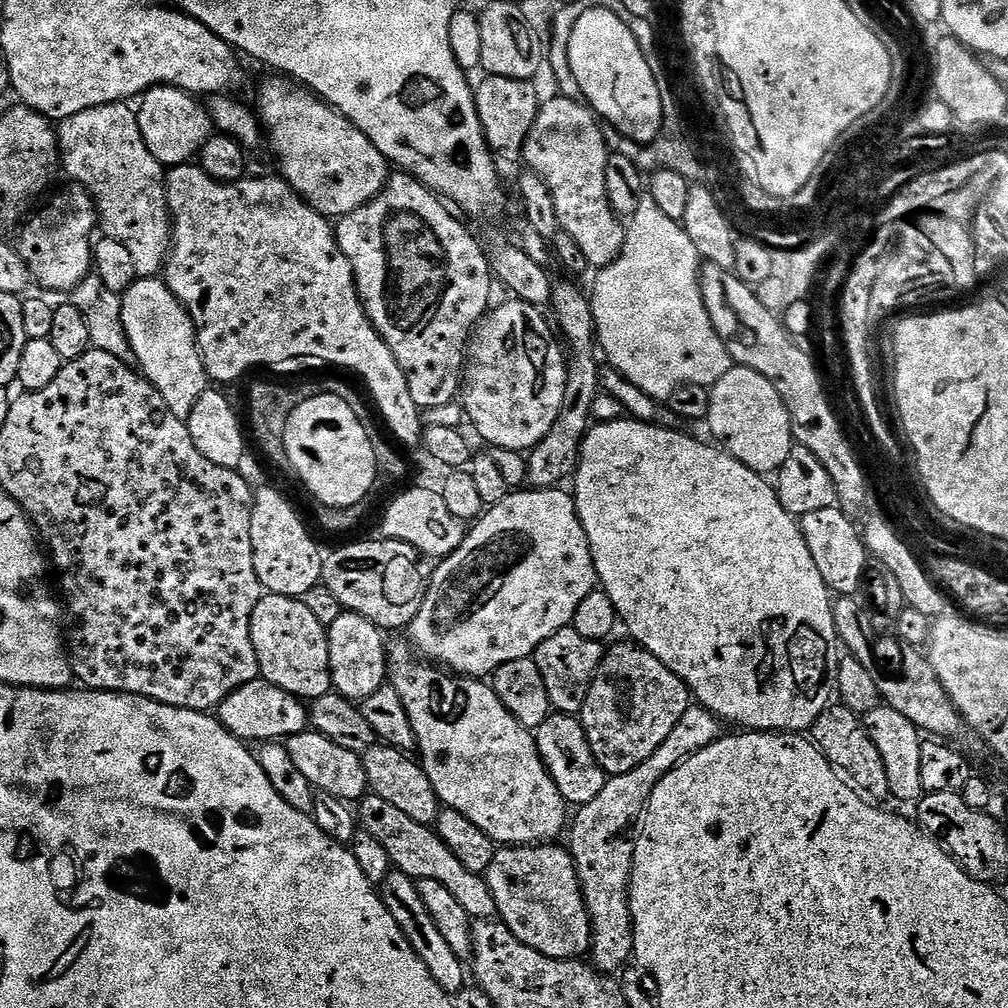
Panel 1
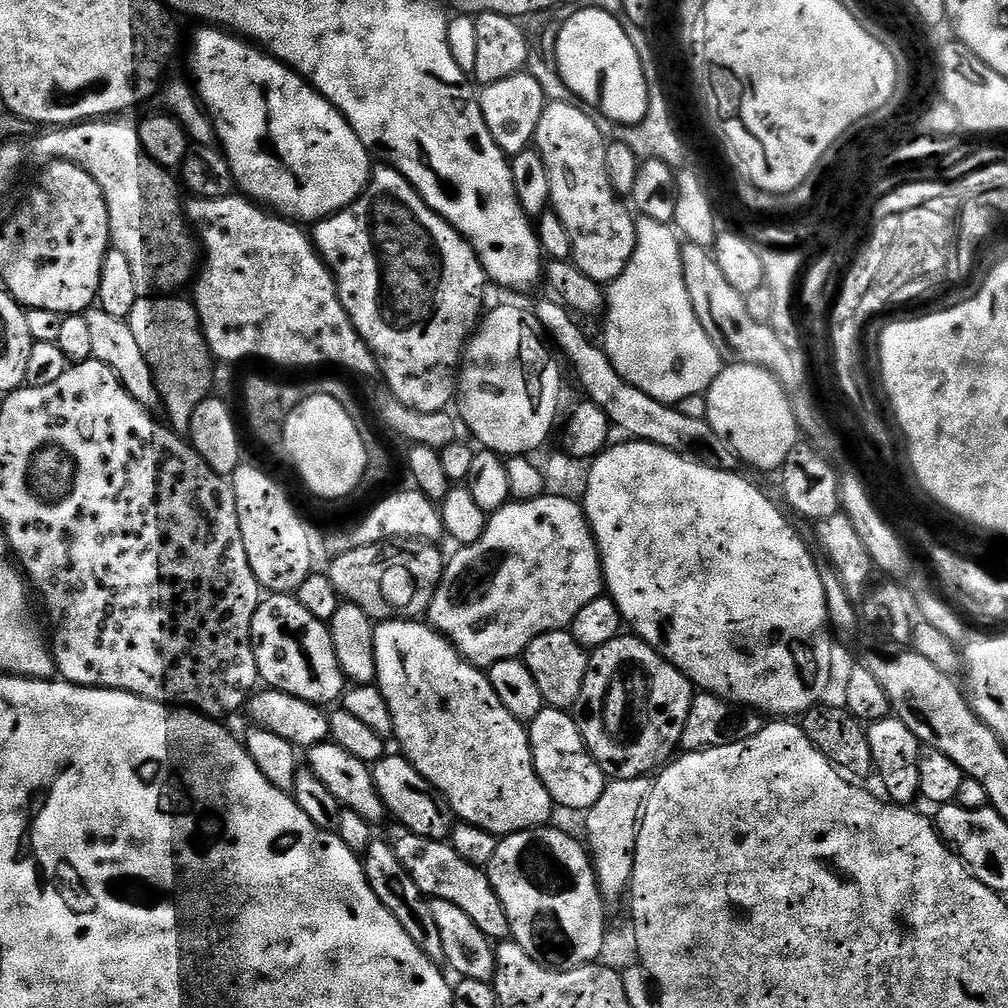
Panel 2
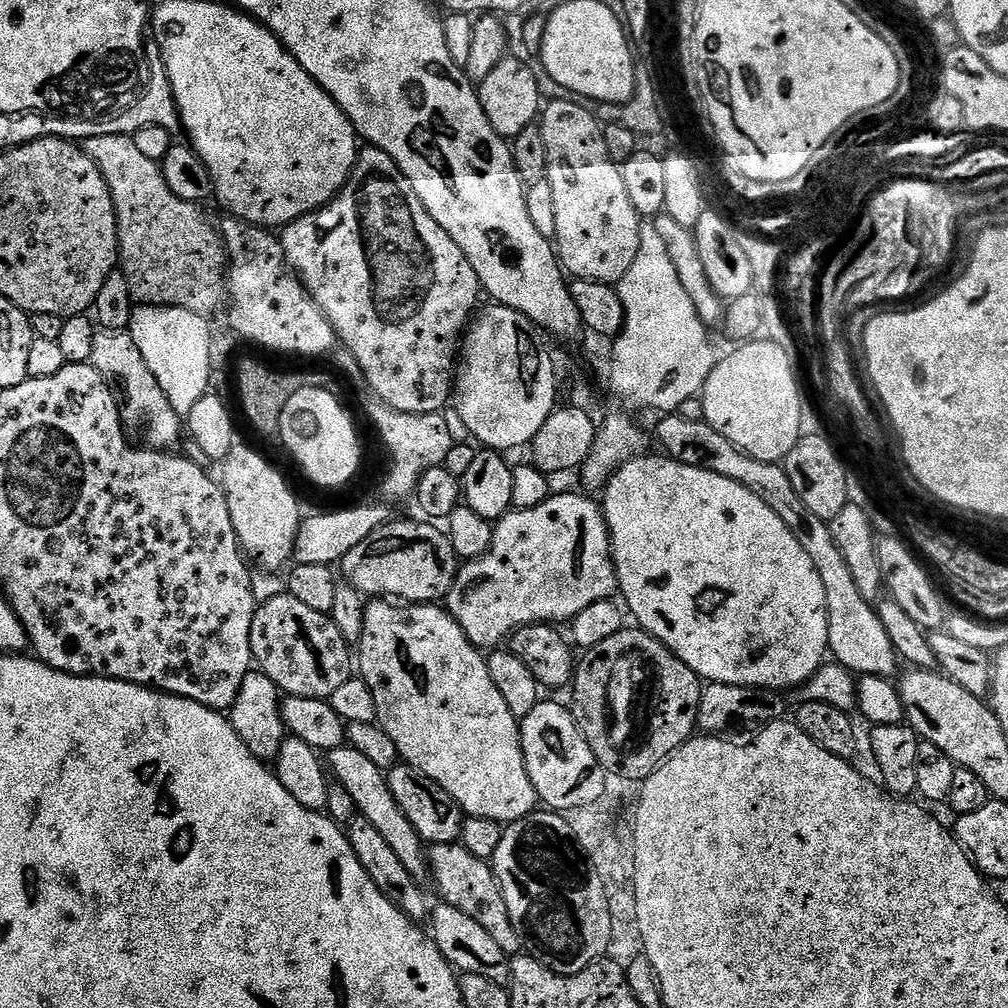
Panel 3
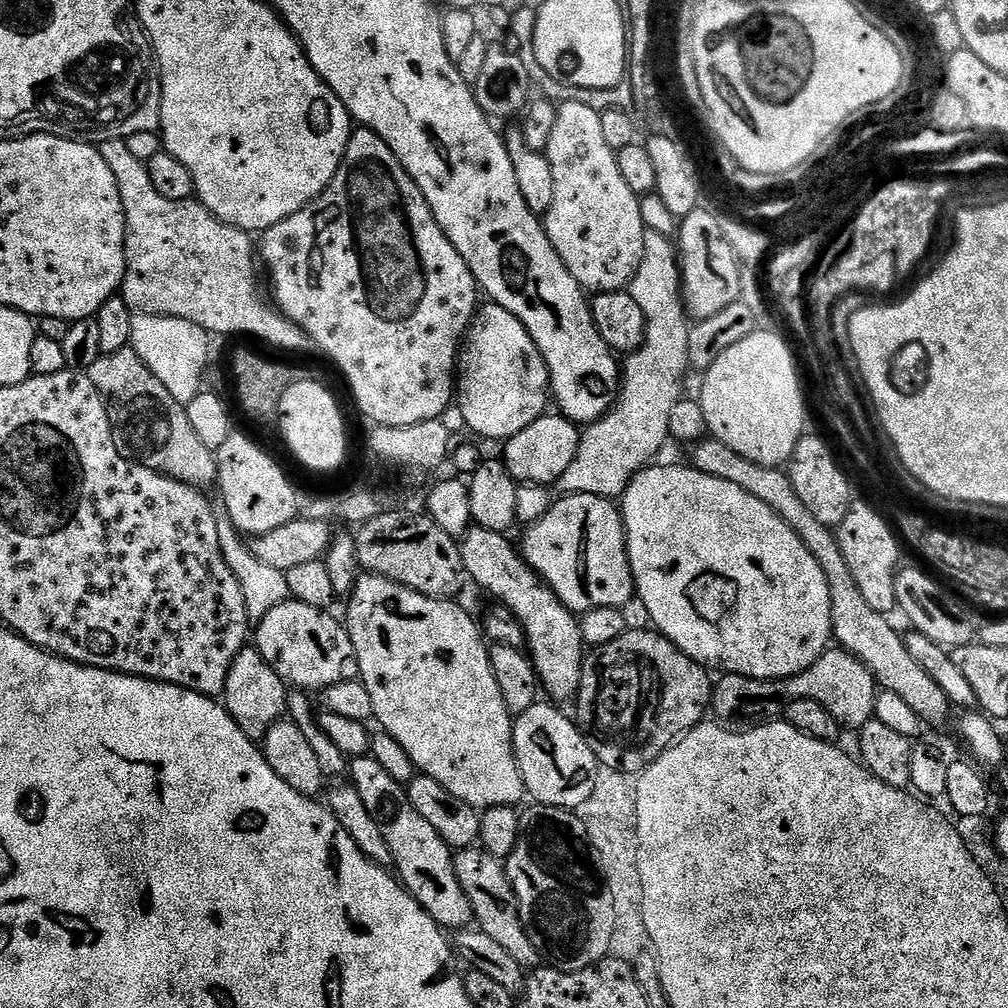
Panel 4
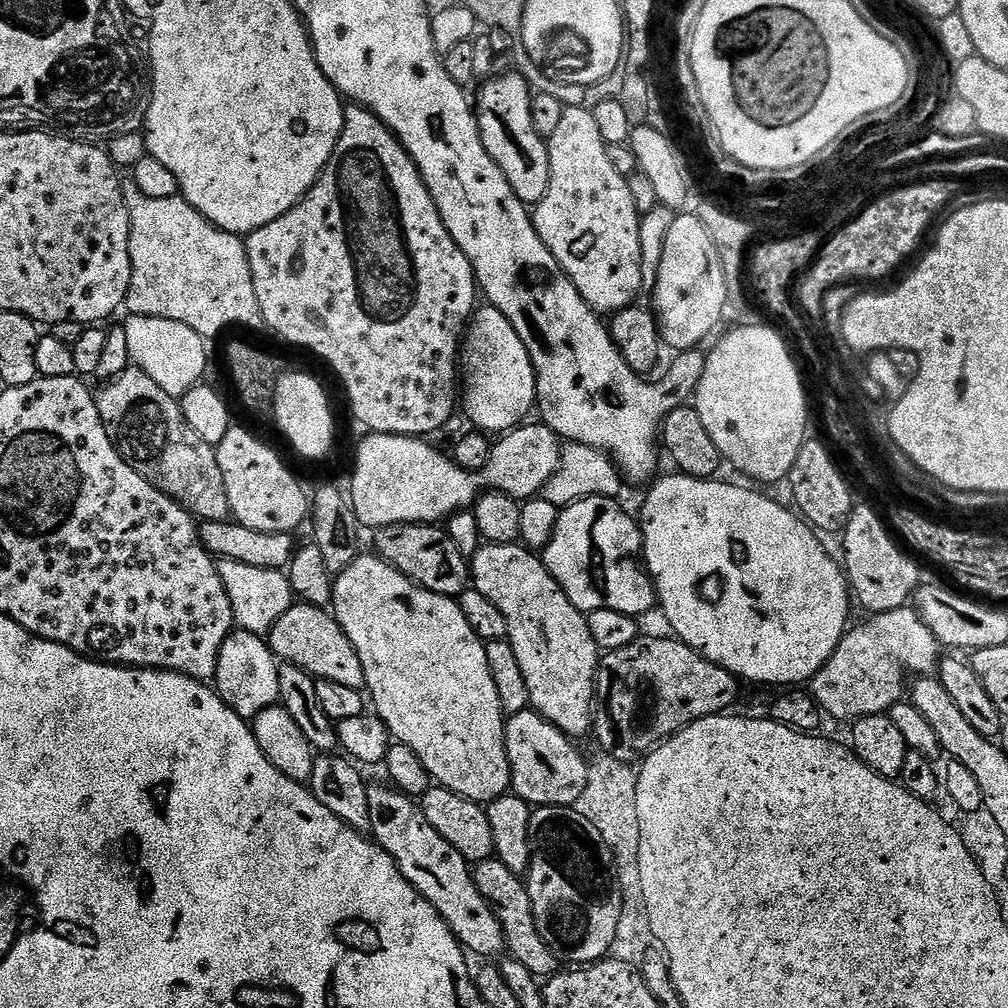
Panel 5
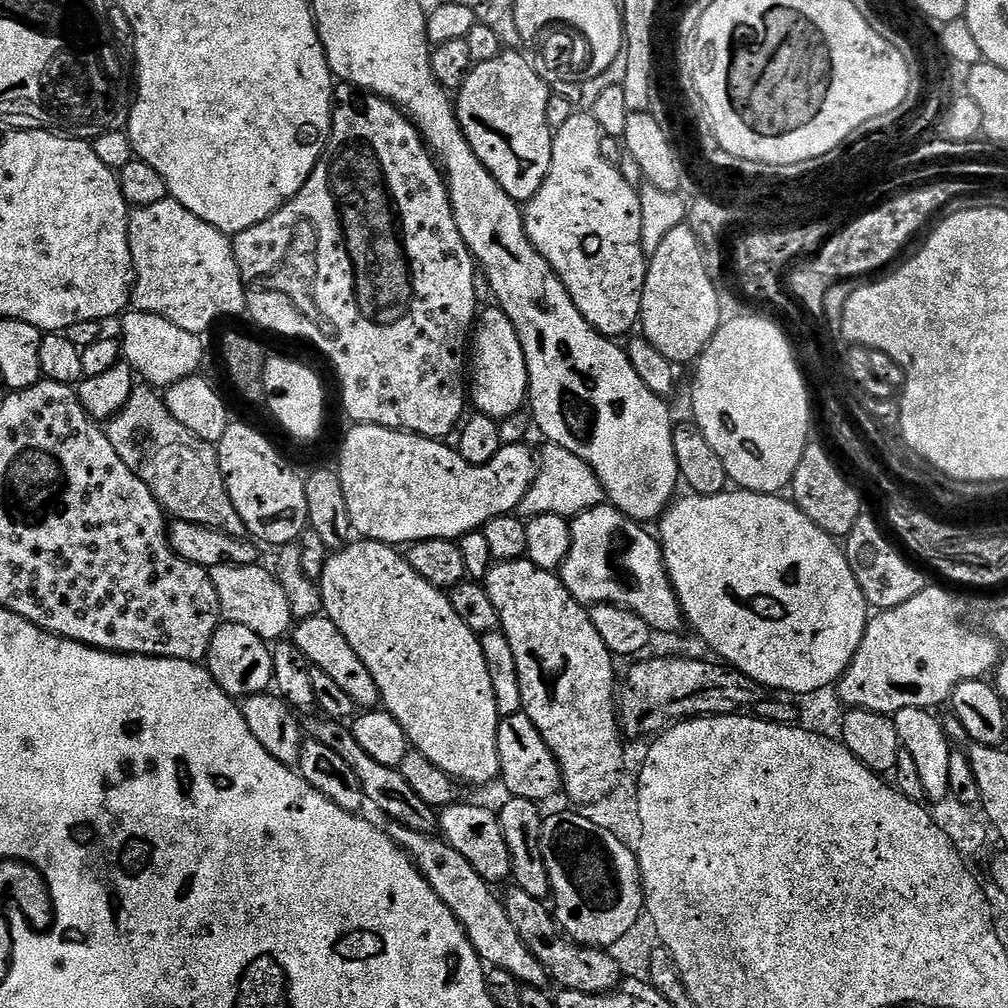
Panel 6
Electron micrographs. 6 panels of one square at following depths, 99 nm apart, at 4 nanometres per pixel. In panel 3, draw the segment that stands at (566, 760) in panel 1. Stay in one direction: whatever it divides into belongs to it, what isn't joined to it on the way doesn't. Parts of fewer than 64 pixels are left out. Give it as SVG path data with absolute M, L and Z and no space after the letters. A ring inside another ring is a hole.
M538 703L519 725L526 774L534 786L537 801L545 809L566 814L578 806L598 802L609 791L609 777L565 705L563 708L560 704Z

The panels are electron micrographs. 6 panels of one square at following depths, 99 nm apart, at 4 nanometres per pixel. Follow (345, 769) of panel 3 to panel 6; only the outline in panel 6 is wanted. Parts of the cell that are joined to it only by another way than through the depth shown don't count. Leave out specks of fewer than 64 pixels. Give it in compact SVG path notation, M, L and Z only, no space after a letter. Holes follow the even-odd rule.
M392 822L387 825L386 831L395 844L401 850L412 857L412 863L418 871L430 882L434 894L446 902L446 906L458 918L458 922L464 928L468 940L474 946L474 950L480 955L488 968L498 970L510 970L514 978L519 980L521 985L530 988L547 989L550 984L548 971L530 954L526 942L518 938L518 930L514 930L514 922L510 922L510 914L506 914L504 901L498 895L495 896L493 885L486 881L439 835L410 830L407 824Z

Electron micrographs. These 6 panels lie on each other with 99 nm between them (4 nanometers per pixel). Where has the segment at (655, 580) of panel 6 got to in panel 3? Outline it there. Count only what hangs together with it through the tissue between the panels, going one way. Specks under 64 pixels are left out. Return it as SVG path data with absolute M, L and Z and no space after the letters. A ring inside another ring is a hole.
M564 492L561 496L553 494L548 497L546 502L542 502L542 506L530 510L518 508L508 512L501 520L495 521L492 529L492 547L489 548L488 553L476 560L469 560L459 565L454 586L446 597L446 610L458 622L458 626L462 626L470 643L475 644L481 650L492 650L499 645L496 644L499 640L507 641L517 628L525 628L528 624L541 622L560 622L556 620L571 622L582 610L586 610L586 606L594 606L594 602L599 600L611 600L617 595L616 564L612 560L612 536L608 532L608 524L604 520L603 507L597 501L595 504L592 501L595 499L591 495L583 495L575 496L572 492Z

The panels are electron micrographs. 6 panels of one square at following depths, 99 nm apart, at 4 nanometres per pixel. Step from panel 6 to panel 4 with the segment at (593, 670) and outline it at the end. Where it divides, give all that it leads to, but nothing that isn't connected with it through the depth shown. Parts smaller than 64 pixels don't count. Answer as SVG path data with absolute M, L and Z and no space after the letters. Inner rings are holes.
M472 526L459 541L462 562L467 579L484 592L497 596L499 603L509 608L524 627L530 659L540 679L540 687L549 692L551 699L571 701L580 691L582 666L586 645L577 613L567 608L541 580L538 573L522 559L521 553L512 549L509 537L503 532Z

